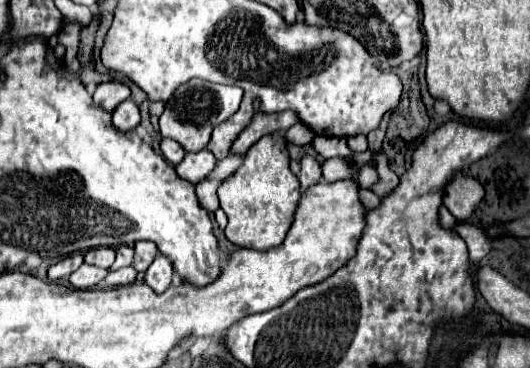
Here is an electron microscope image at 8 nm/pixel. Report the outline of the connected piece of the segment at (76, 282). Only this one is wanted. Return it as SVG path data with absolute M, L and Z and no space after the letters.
M83 263L83 265L71 275L69 281L71 281L71 285L77 287L77 289L89 289L89 287L95 287L97 283L101 283L107 273L109 273L107 269L101 269L101 267Z

